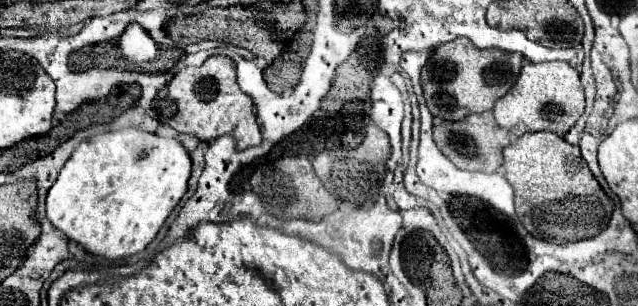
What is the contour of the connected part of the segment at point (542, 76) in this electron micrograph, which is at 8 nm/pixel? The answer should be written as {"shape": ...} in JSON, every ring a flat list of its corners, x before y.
{"shape":[[525,61,517,83,509,89,507,95,503,95,495,103,493,115,499,127,507,129,515,137,527,131,553,131,563,137,583,115,583,109,585,109,585,97,583,97,579,73,569,63,565,61,553,61,553,63]]}

